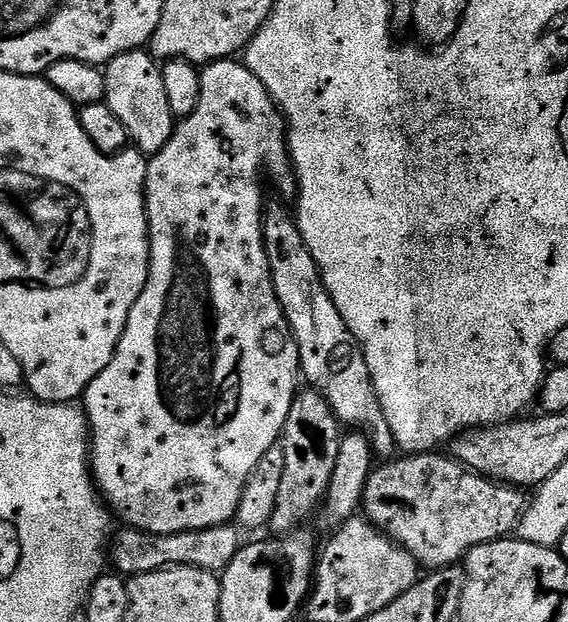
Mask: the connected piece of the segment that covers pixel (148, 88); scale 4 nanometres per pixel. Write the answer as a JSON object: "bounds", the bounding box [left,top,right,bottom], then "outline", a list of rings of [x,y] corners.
{"bounds":[104,50,176,157],"outline":[[[146,50],[121,52],[115,60],[105,65],[104,71],[106,74],[104,103],[110,107],[112,114],[116,114],[116,118],[120,118],[120,122],[124,122],[124,130],[129,143],[147,157],[155,156],[172,138],[176,127],[176,117],[168,106],[168,94],[164,91],[164,78],[159,61]]]}

